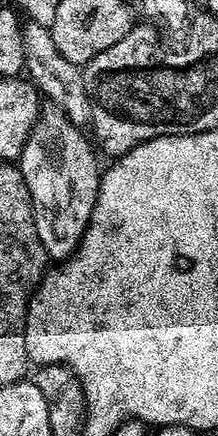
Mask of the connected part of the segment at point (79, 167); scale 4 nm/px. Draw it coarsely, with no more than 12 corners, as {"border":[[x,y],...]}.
{"border":[[44,106],[17,160],[37,237],[57,263],[99,192],[96,150]]}

